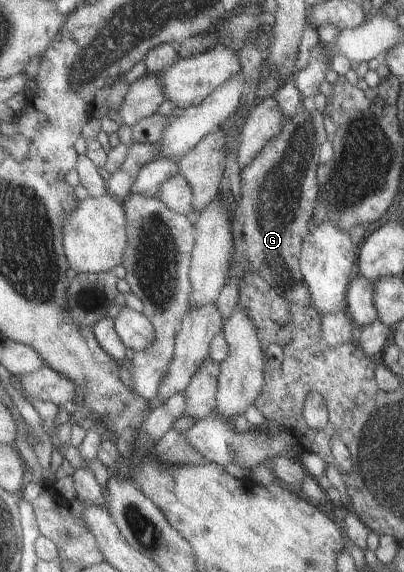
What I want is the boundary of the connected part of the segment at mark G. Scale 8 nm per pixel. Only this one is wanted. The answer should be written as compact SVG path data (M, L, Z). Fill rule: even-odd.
M300 104L282 131L243 169L240 199L231 221L235 261L229 265L228 283L241 283L247 274L253 274L288 302L311 305L309 287L300 273L297 257L318 199L319 155L326 140L323 115L318 110L307 111Z

